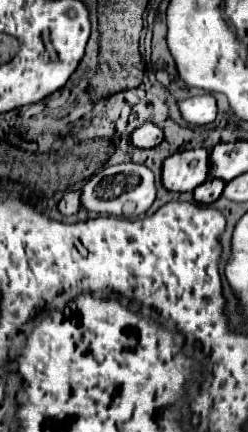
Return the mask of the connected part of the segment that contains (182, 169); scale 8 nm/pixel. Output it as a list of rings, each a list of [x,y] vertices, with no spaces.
[[[205,148],[171,154],[163,162],[161,182],[173,192],[193,192],[209,176],[209,152]]]

